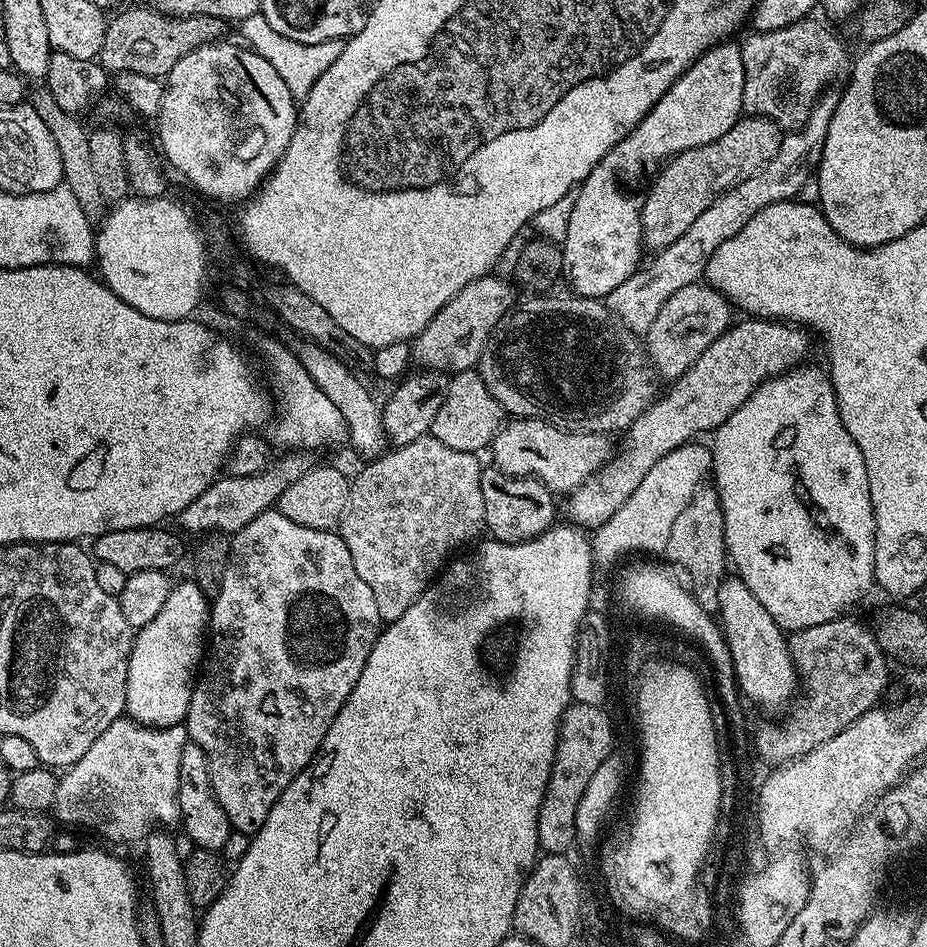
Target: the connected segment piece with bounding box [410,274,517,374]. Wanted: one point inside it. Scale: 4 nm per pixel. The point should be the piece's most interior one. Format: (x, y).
(457, 337)

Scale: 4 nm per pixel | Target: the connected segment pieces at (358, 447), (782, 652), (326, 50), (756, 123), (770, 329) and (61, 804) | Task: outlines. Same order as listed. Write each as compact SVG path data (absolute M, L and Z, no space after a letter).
M296 338L293 341L290 344L292 354L298 358L298 362L302 362L306 374L314 378L314 386L318 386L318 390L322 390L322 394L326 394L326 398L330 398L338 410L342 410L342 418L348 427L347 443L352 444L353 450L364 456L365 461L376 459L386 448L381 405L378 402L376 404L367 386L344 365L345 361L341 357L310 340Z
M725 575L718 589L718 606L718 623L724 629L724 637L736 671L736 683L743 699L753 700L760 708L783 709L798 692L796 667L788 649L784 629L777 626L770 610L766 610L766 606L762 606L762 602L754 598L754 594L739 575Z
M263 14L239 21L238 28L240 28L241 36L239 39L253 52L266 58L266 62L270 62L270 66L274 66L274 70L278 70L282 82L286 82L286 90L290 90L293 98L303 98L310 94L310 90L318 82L318 78L322 78L322 74L326 74L326 70L330 70L330 66L334 66L338 54L342 54L345 45L344 40L331 40L317 44L294 42L294 38L286 38L282 34L278 34L278 30L274 30L274 26L270 26L270 22L266 22Z
M745 115L737 124L730 126L722 138L714 138L714 142L706 142L706 146L688 148L672 157L655 173L656 181L647 185L648 193L646 188L642 196L640 217L645 249L655 254L678 242L702 210L729 192L733 185L750 178L755 172L761 172L766 162L778 154L778 146L784 138L785 133L773 120Z
M744 318L741 324L733 323L729 326L717 340L706 346L706 350L702 350L698 362L694 362L694 366L690 366L686 374L667 385L668 393L665 396L663 393L653 400L652 405L626 429L623 433L624 445L618 448L608 463L600 467L590 478L586 478L586 482L579 484L573 492L567 493L567 519L585 530L595 530L602 527L610 518L614 518L614 514L622 510L626 498L630 498L630 494L638 490L642 478L650 474L650 469L656 462L666 458L666 454L670 454L674 449L703 437L700 436L703 432L715 433L716 429L722 426L722 422L726 422L726 418L730 418L730 414L734 414L734 410L738 410L738 406L742 406L742 402L746 402L746 398L754 394L759 384L803 365L807 361L804 359L808 356L808 336L809 333L805 329L778 320Z
M131 718L115 720L110 726L106 726L106 730L95 739L94 745L90 746L86 754L61 775L52 805L53 817L59 823L62 821L66 824L90 828L106 839L113 840L116 844L128 844L131 840L136 840L136 842L143 841L144 837L153 831L154 824L152 824L152 820L157 820L160 823L157 825L160 826L172 826L168 825L172 823L175 825L180 818L180 807L178 806L178 766L182 766L182 750L189 742L188 730L184 724L175 724L169 728L148 728Z

